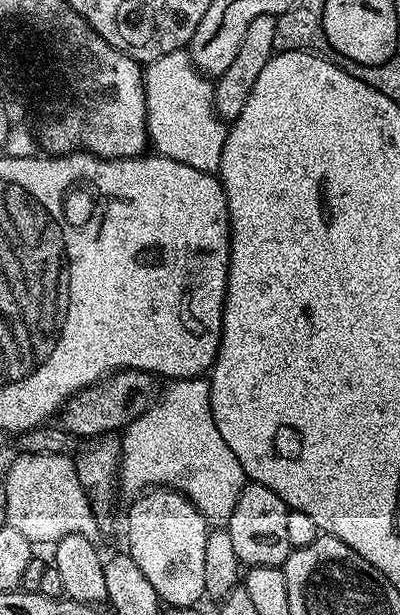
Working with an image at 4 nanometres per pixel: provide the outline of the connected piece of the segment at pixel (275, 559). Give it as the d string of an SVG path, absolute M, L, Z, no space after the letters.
M255 484L245 485L238 504L234 504L234 512L226 523L226 528L230 532L230 540L234 543L234 552L238 556L241 567L283 567L284 561L288 559L294 549L286 533L288 511L288 505L270 488Z

